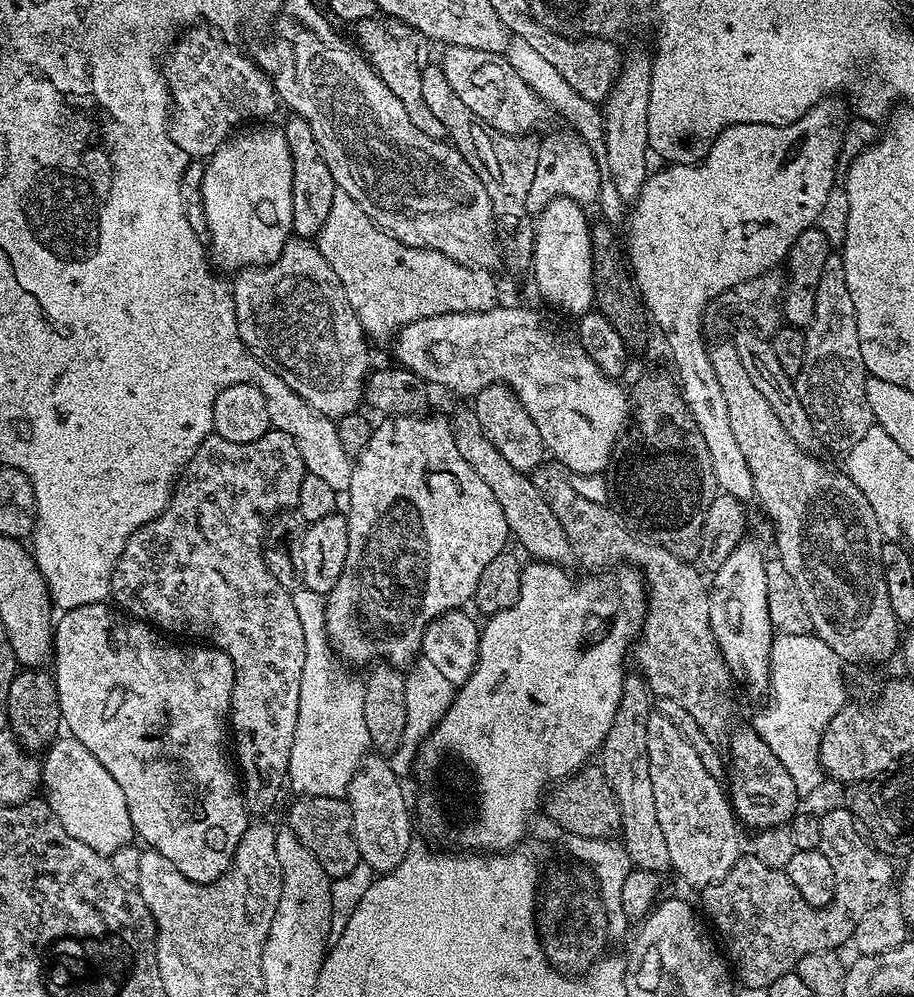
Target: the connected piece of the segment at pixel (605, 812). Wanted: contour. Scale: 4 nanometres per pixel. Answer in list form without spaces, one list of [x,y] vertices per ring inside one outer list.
[[[596,762],[585,764],[579,772],[574,772],[559,781],[543,797],[542,812],[554,822],[558,822],[559,826],[570,834],[588,840],[603,840],[611,837],[620,827],[618,802],[610,790],[610,782],[606,782],[604,769]]]

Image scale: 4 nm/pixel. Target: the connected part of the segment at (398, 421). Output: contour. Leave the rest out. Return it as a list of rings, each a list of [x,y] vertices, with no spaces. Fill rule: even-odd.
[[[411,415],[381,419],[381,424],[377,423],[372,429],[372,437],[370,442],[366,442],[366,450],[362,450],[362,454],[354,460],[350,486],[346,493],[350,546],[346,550],[346,566],[342,570],[342,578],[338,578],[334,590],[328,593],[325,606],[325,630],[328,640],[332,651],[345,665],[368,663],[371,665],[373,662],[383,662],[393,666],[411,665],[420,652],[424,627],[434,617],[441,616],[444,612],[463,609],[464,603],[467,600],[469,603],[476,595],[478,578],[482,578],[482,570],[486,570],[486,566],[490,566],[490,562],[494,562],[494,558],[498,558],[498,554],[505,551],[510,544],[506,514],[502,514],[502,506],[498,506],[498,498],[494,498],[490,486],[486,486],[486,482],[482,482],[482,478],[474,474],[470,462],[462,458],[458,442],[454,442],[451,423],[445,417],[443,420],[440,416],[427,416],[417,418]]]

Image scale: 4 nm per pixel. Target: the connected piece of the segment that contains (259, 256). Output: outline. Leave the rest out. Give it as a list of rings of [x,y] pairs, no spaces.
[[[248,126],[229,136],[214,155],[207,157],[204,165],[202,206],[206,210],[210,260],[217,269],[225,268],[229,274],[241,268],[274,263],[288,239],[293,235],[292,211],[290,210],[292,197],[290,146],[286,146],[286,134],[283,127],[260,127],[264,126]]]

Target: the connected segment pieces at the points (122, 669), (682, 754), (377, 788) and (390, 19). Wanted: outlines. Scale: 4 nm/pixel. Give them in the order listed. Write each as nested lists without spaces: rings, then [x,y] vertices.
[[[107,603],[87,604],[86,606],[78,606],[77,608],[69,608],[63,613],[64,616],[55,621],[54,624],[54,675],[56,678],[56,689],[58,690],[58,702],[60,703],[60,719],[63,727],[67,729],[70,735],[78,742],[82,742],[82,746],[86,746],[86,750],[90,750],[94,754],[94,758],[98,758],[98,762],[102,762],[102,766],[106,766],[106,770],[110,770],[111,777],[114,782],[118,782],[118,786],[122,788],[122,795],[126,798],[126,806],[130,810],[130,822],[132,823],[133,833],[137,837],[140,836],[145,840],[147,847],[153,852],[162,854],[162,858],[166,858],[177,870],[179,870],[187,880],[193,880],[199,884],[209,884],[212,880],[217,880],[227,868],[232,865],[234,854],[238,850],[238,842],[242,842],[242,834],[248,829],[250,823],[250,813],[248,807],[244,804],[244,793],[242,785],[238,779],[237,769],[234,767],[233,761],[230,759],[230,752],[224,749],[224,743],[230,740],[230,709],[232,707],[232,691],[234,690],[234,666],[230,662],[230,658],[221,648],[209,646],[204,642],[196,642],[192,644],[171,644],[167,635],[161,634],[151,624],[144,623],[143,620],[137,620],[123,611],[117,610],[115,607],[109,606]]]
[[[653,714],[648,717],[648,737],[646,738],[646,750],[648,751],[648,761],[650,762],[650,786],[654,790],[654,810],[658,814],[658,826],[662,826],[662,838],[666,838],[666,850],[670,850],[670,862],[674,872],[677,872],[682,879],[688,884],[697,884],[700,890],[708,887],[709,884],[717,884],[722,878],[726,878],[726,874],[734,866],[734,862],[739,860],[742,855],[742,849],[740,849],[740,832],[738,827],[738,821],[735,812],[732,810],[732,806],[729,797],[726,795],[725,789],[722,784],[712,777],[710,769],[704,765],[702,757],[696,753],[696,748],[687,740],[686,737],[680,733],[680,728],[671,720],[668,716],[659,716],[659,714]]]
[[[380,754],[366,755],[353,774],[346,793],[352,811],[352,833],[361,861],[369,864],[376,874],[394,870],[414,848],[414,816],[410,811],[410,800],[404,797],[400,789],[400,780],[395,770],[383,759],[387,760]]]
[[[377,14],[365,20],[355,21],[356,40],[359,51],[370,61],[372,69],[394,90],[394,98],[406,106],[406,114],[410,114],[410,122],[422,130],[422,134],[440,138],[444,136],[444,127],[434,114],[430,114],[430,109],[426,107],[426,102],[422,98],[422,74],[429,63],[428,48],[429,41],[414,26],[402,22],[393,16]]]

